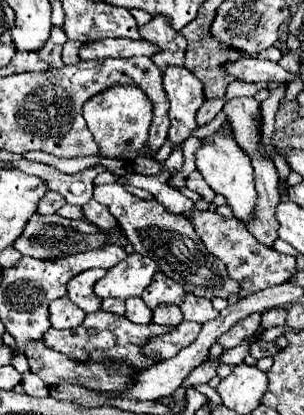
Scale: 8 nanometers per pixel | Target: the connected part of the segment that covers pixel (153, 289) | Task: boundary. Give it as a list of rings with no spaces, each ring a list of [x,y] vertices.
[[[157,272],[153,282],[145,288],[141,298],[151,310],[161,304],[177,304],[179,306],[185,298],[185,290],[175,280],[167,278],[163,272]]]

